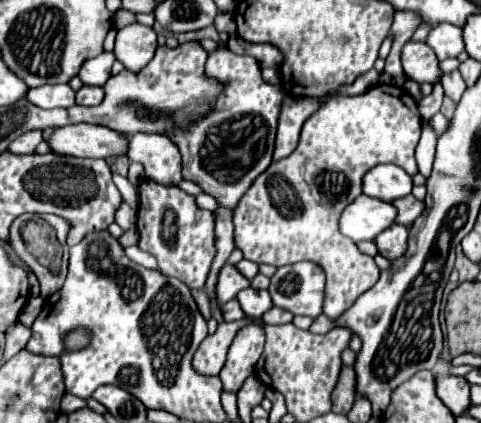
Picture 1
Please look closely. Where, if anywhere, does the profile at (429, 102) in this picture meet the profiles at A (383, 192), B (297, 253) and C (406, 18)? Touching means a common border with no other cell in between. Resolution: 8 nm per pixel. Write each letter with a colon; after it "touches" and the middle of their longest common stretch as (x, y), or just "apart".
A: apart
B: touches (419, 112)
C: apart

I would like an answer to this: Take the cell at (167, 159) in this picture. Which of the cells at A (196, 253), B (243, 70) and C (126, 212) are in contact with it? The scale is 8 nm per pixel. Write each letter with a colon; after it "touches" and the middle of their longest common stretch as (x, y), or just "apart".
A: touches (161, 182)
B: touches (179, 152)
C: apart

